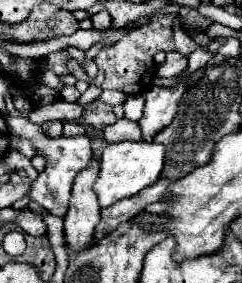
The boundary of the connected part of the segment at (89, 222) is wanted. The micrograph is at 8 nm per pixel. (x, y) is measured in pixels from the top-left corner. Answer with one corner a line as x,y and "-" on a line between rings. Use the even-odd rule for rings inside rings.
92,156
92,164
88,164
84,172
78,172
72,186
70,208
64,216
66,242
70,250
76,250
76,252
90,248
94,238
94,228
100,222
100,206
92,190
92,184
98,176
98,166
100,166
100,160

